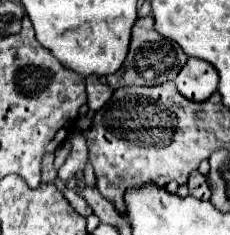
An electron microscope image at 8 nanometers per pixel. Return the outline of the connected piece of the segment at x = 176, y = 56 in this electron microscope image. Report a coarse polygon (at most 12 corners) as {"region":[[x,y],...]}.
{"region":[[134,23],[128,57],[108,77],[112,89],[160,85],[188,57],[154,31]]}

